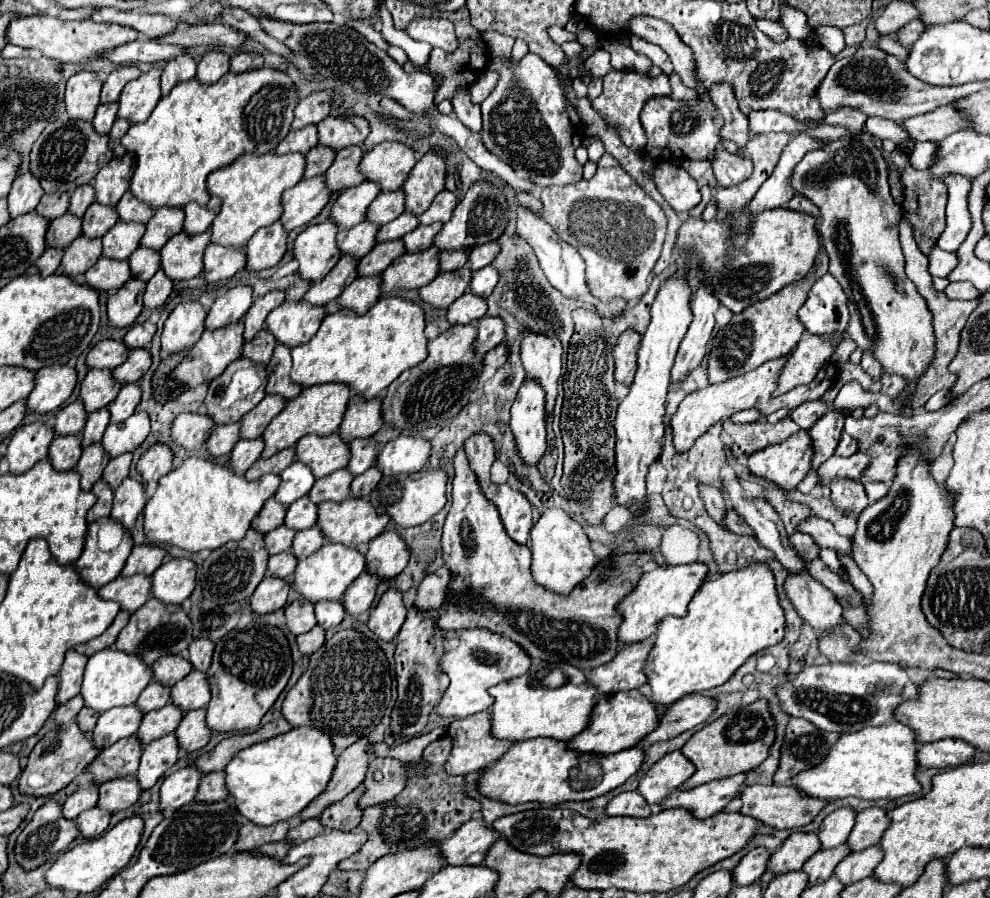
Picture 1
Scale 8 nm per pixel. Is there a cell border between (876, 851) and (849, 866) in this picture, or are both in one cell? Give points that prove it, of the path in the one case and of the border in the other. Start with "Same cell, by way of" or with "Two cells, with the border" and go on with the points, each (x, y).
Same cell, by way of (848, 864)

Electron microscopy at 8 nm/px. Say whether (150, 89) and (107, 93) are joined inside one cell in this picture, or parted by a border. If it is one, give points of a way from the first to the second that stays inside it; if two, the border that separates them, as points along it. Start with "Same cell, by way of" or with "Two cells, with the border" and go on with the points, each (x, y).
Two cells, with the border (118, 101), (120, 95), (122, 94), (122, 91), (124, 90), (124, 87), (130, 81), (133, 81), (134, 79), (140, 77), (140, 75), (144, 71)

